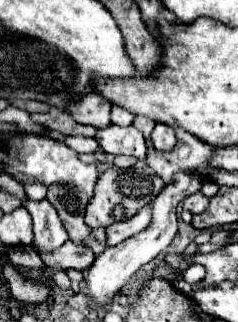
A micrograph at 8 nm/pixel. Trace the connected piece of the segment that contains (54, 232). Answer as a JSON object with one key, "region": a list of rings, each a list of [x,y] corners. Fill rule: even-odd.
{"region":[[[28,199],[24,203],[24,207],[28,209],[28,213],[34,219],[34,245],[40,251],[52,251],[68,241],[68,233],[66,233],[62,221],[58,219],[56,209],[50,205],[50,201]]]}

